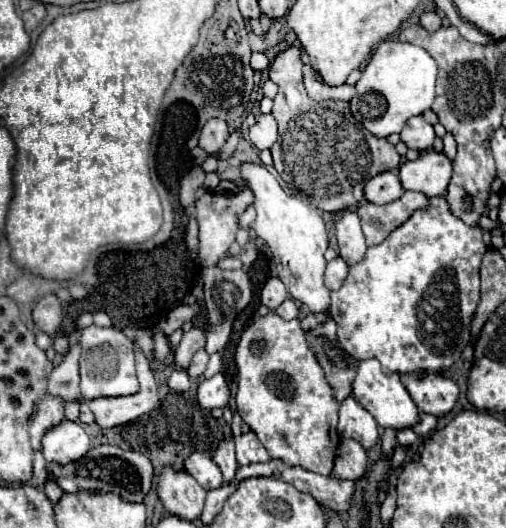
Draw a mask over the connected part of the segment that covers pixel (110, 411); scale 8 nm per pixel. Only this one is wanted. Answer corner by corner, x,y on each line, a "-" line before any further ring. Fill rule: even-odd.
140,376
140,392
132,396
116,398
94,398
88,402
94,412
96,424
100,428
114,428
118,424
128,424
138,416
150,412
158,404
156,380
154,376

